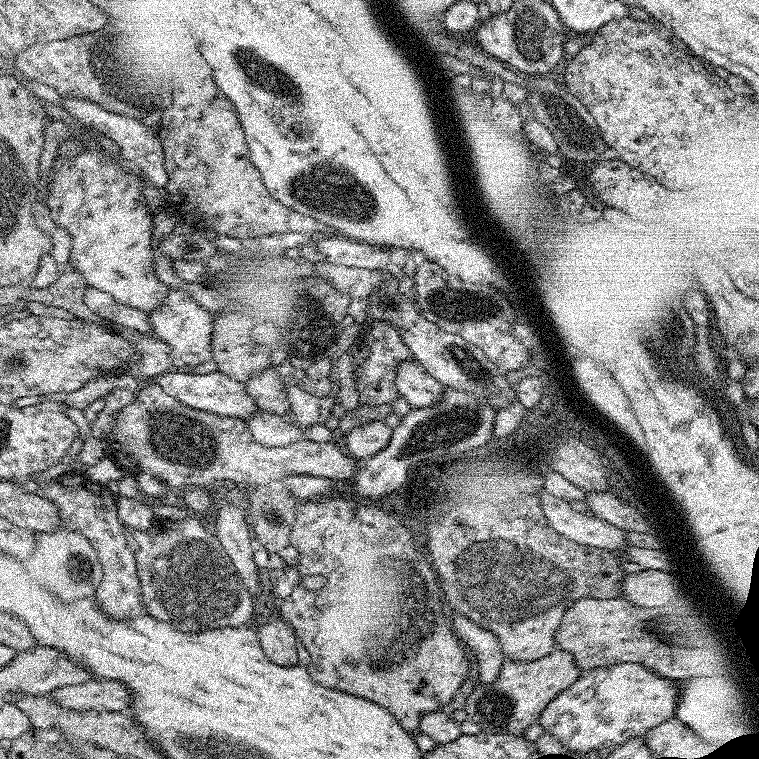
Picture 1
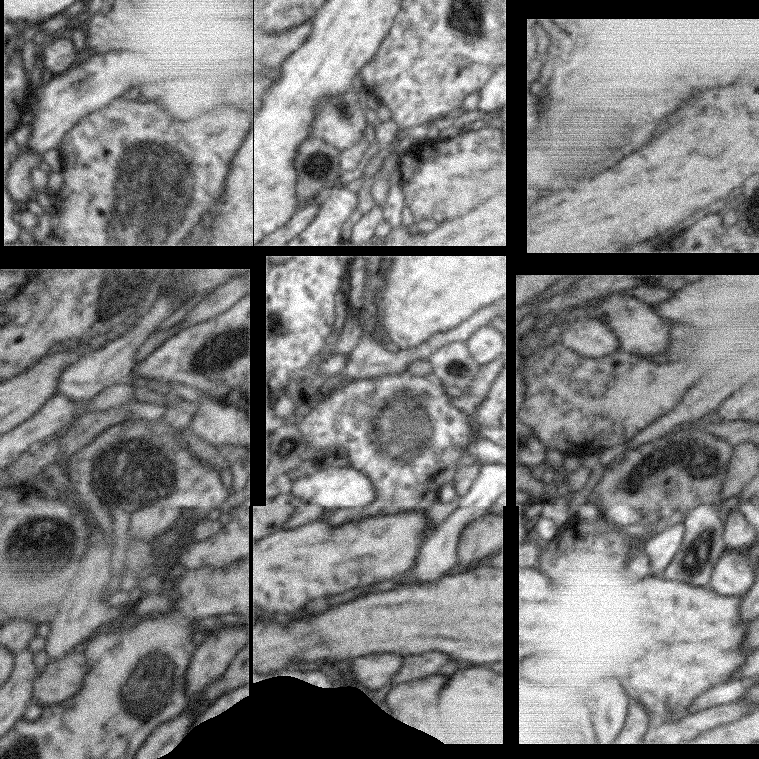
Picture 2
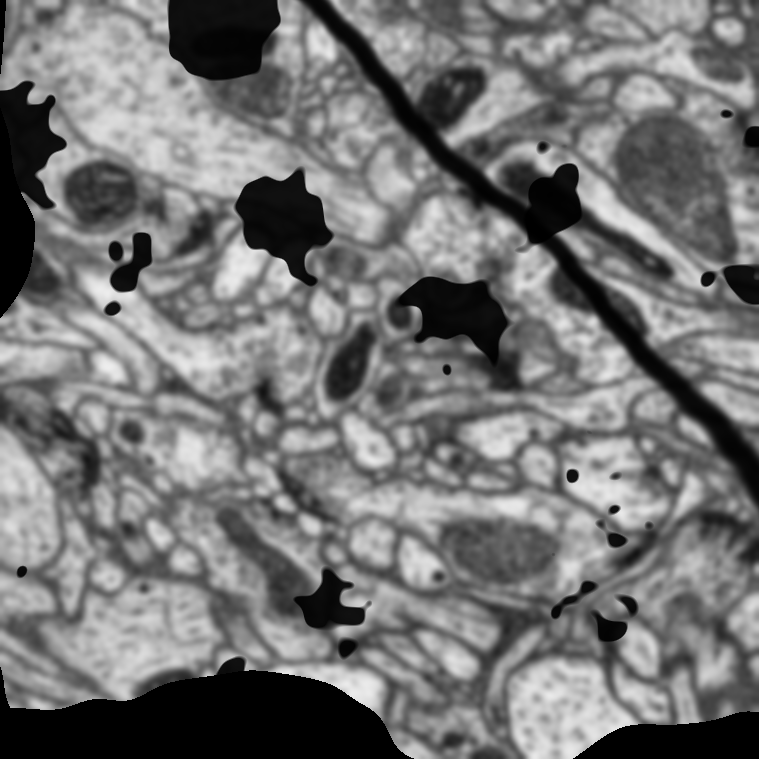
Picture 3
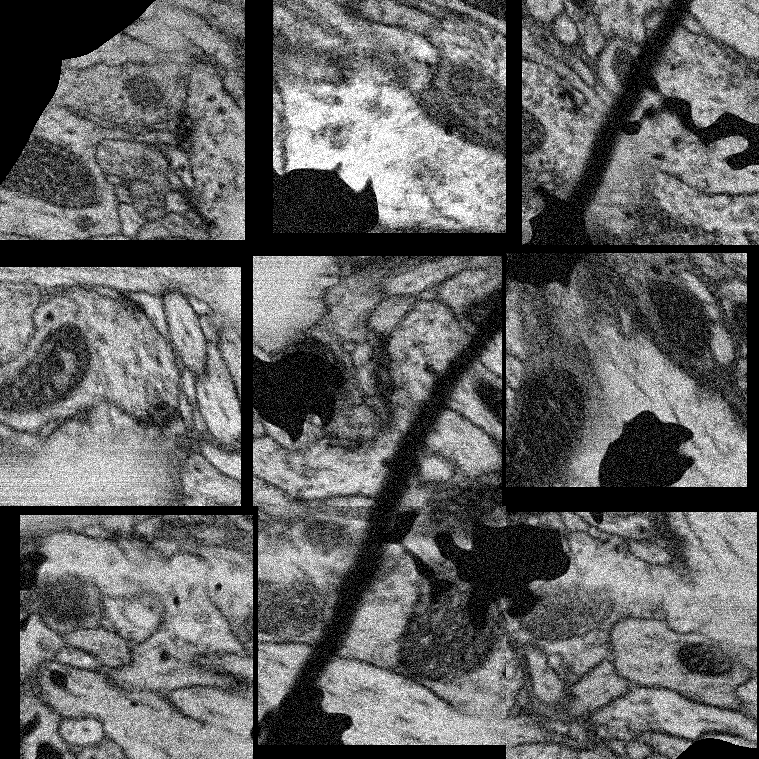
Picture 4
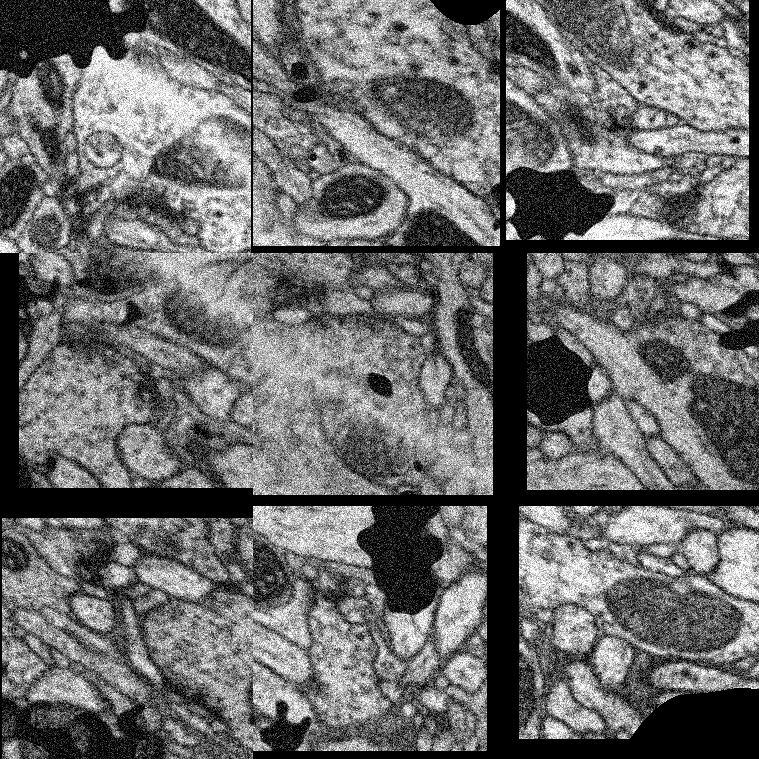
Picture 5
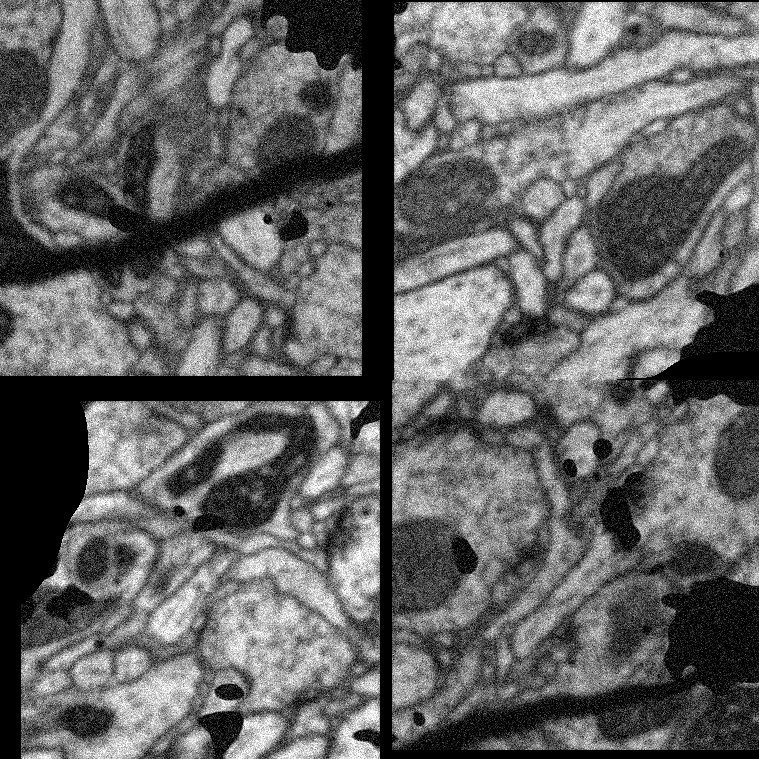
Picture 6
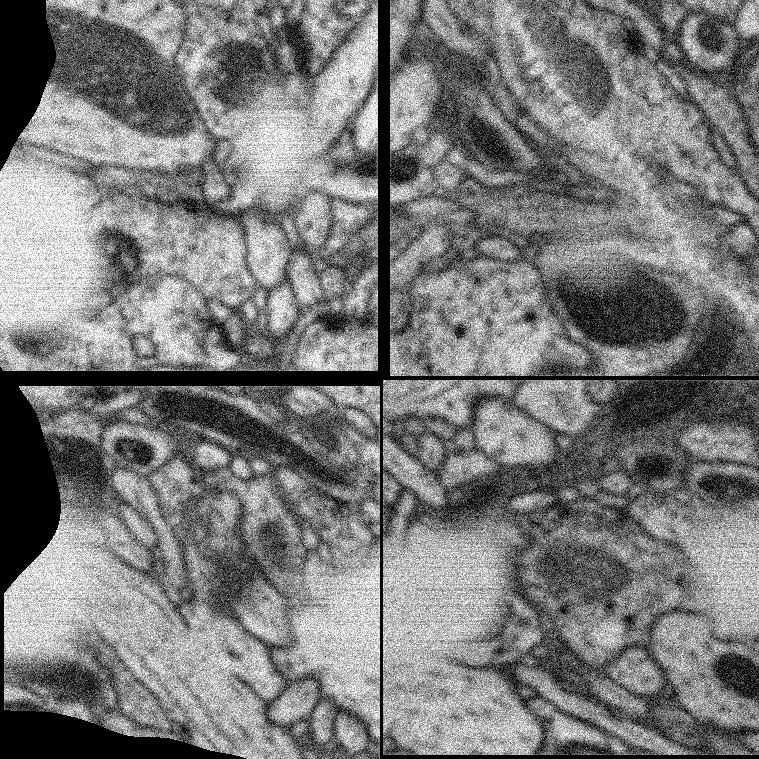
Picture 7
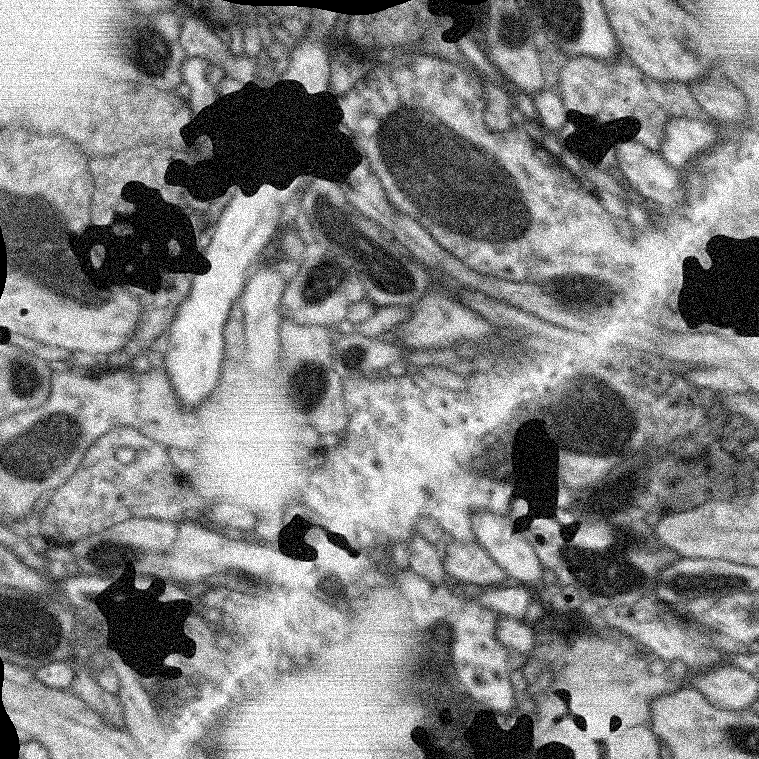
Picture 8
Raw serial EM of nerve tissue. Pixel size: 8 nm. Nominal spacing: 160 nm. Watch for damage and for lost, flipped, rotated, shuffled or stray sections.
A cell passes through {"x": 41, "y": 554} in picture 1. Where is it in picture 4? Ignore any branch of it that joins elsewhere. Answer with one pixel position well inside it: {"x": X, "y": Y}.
{"x": 137, "y": 619}

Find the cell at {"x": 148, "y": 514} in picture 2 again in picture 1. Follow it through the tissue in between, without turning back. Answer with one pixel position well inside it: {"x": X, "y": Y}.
{"x": 420, "y": 388}

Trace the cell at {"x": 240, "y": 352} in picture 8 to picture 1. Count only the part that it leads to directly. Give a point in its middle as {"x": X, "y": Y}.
{"x": 242, "y": 360}

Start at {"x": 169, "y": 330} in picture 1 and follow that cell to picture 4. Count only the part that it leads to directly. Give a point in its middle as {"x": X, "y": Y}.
{"x": 219, "y": 399}

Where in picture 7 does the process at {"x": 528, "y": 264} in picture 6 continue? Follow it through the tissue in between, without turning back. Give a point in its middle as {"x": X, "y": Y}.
{"x": 353, "y": 736}

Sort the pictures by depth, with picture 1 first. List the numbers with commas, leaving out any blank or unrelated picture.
1, 4, 7, 8, 6, 5, 3, 2

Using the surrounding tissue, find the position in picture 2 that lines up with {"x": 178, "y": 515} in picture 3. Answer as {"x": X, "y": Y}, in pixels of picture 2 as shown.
{"x": 665, "y": 513}

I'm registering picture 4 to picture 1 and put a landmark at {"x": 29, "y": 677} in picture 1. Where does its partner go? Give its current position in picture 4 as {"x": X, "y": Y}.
{"x": 103, "y": 684}

